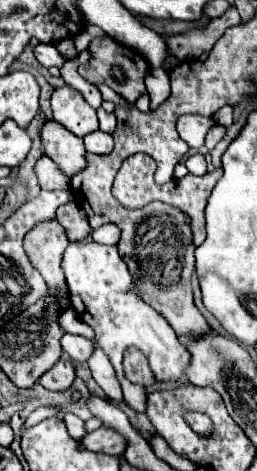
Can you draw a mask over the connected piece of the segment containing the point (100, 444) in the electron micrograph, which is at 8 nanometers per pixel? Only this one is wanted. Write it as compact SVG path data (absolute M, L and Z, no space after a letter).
M100 427L92 433L88 433L82 439L82 445L88 451L100 451L100 453L108 453L108 455L122 455L126 451L126 439L118 433L114 433L114 429L106 429L106 427Z

